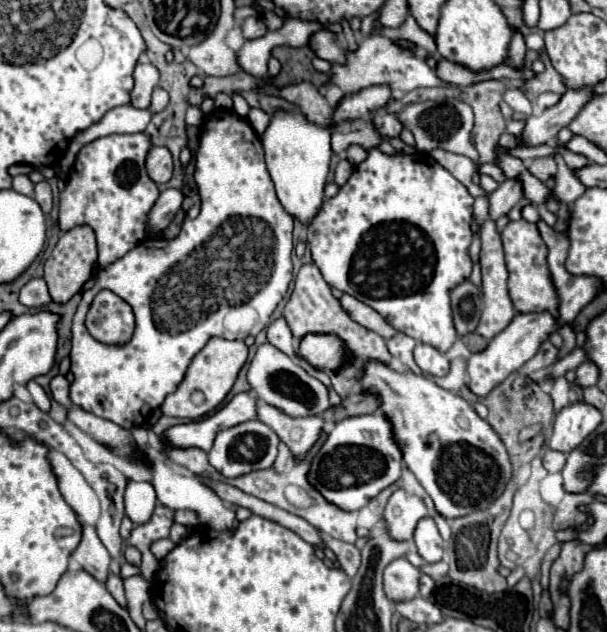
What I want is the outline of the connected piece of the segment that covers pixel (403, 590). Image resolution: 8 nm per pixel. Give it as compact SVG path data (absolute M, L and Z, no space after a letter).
M395 559L385 567L383 587L391 601L413 599L419 595L419 577L421 571L411 565L407 559Z

